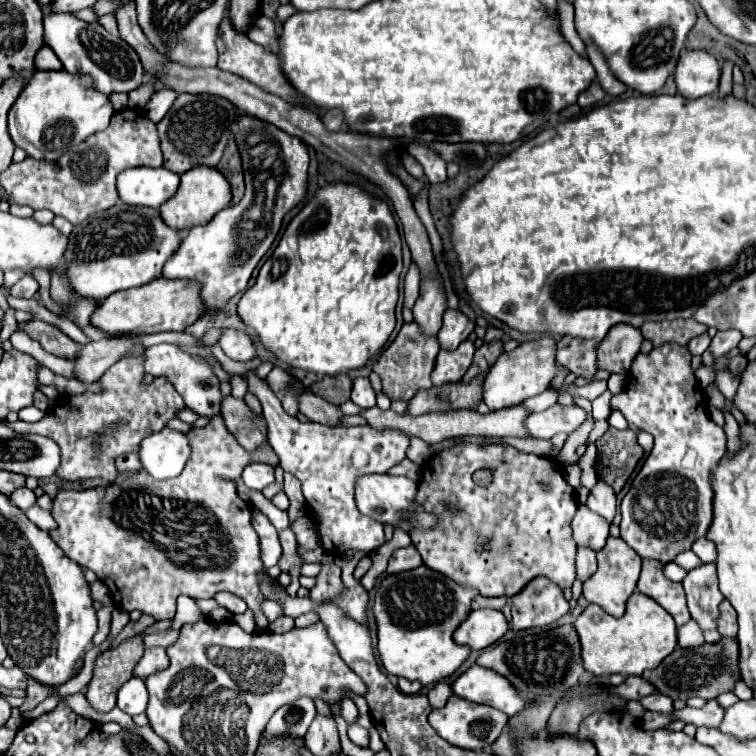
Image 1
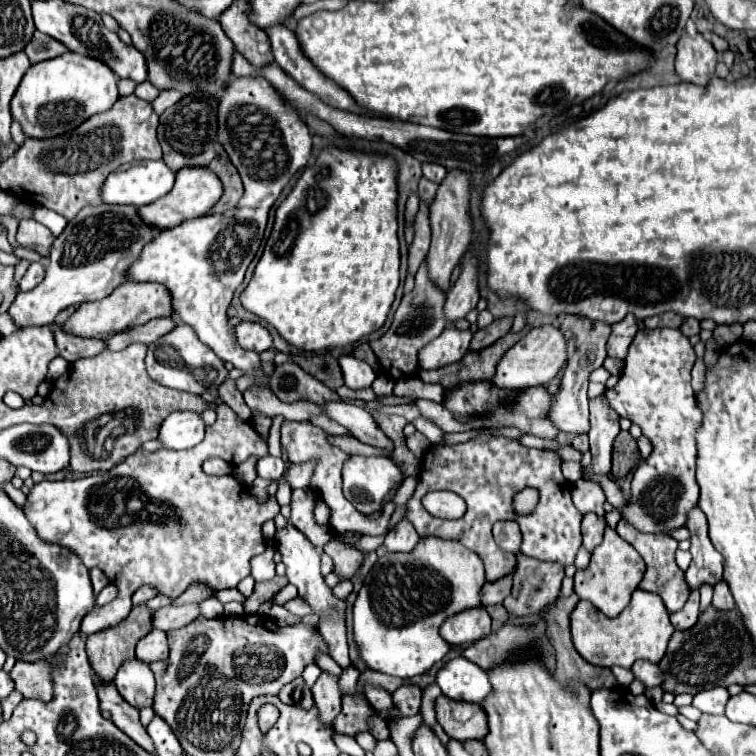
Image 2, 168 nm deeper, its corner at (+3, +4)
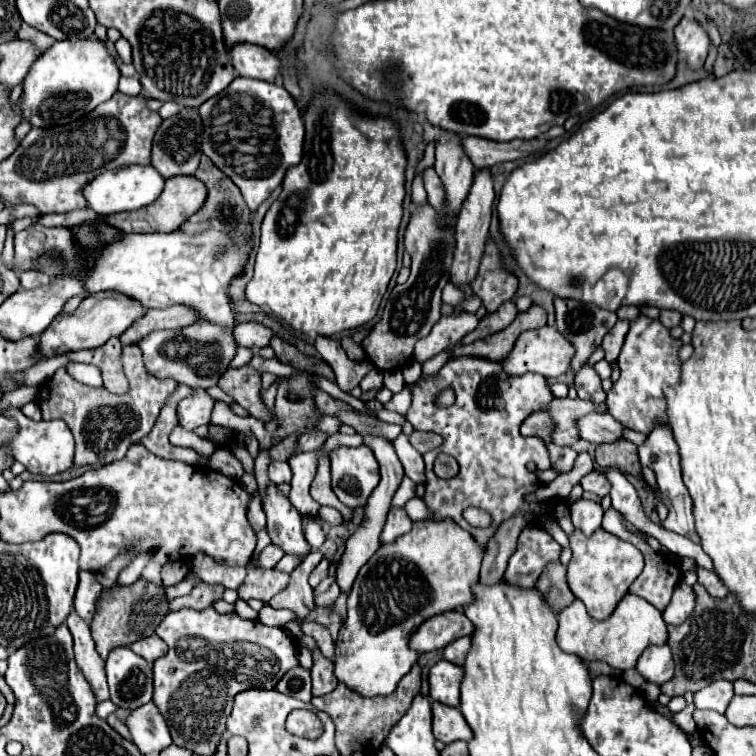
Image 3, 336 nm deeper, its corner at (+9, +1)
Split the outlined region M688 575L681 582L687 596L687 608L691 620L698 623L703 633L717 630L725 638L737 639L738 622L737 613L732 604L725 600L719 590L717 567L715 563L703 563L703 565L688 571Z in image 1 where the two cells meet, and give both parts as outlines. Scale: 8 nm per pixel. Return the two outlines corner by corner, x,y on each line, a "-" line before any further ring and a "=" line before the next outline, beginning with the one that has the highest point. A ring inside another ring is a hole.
703,563
687,574
681,583
691,620
698,623
703,633
717,630
721,613
719,606
725,598
719,590
716,564
=
722,600
720,604
720,618
718,619
718,629
717,632
725,638
735,638
737,639
738,632
738,622
737,613
732,607
732,604
728,600

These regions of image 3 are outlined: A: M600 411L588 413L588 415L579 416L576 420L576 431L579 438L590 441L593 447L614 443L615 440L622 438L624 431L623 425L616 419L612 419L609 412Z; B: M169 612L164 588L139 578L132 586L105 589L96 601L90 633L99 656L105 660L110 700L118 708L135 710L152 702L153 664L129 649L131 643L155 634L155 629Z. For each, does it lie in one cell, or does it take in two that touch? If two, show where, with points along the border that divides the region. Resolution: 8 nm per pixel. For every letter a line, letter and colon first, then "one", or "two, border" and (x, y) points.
A: one
B: two, border (128, 646), (117, 646), (105, 660)

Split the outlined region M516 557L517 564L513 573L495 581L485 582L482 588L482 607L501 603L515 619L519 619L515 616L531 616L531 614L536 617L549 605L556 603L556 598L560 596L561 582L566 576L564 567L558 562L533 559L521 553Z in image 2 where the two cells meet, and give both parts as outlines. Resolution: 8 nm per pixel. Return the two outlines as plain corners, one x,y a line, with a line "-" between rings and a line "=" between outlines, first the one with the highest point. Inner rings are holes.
517,554
517,564
512,575
512,590
509,596
501,604
506,611
515,618
515,616
536,617
539,613
544,612
549,605
556,603
556,598
560,596
562,580
564,579
564,567
558,562
543,561
533,559
533,557
=
505,575
495,581
486,581
482,588
482,607
497,605
504,602
512,590
512,575

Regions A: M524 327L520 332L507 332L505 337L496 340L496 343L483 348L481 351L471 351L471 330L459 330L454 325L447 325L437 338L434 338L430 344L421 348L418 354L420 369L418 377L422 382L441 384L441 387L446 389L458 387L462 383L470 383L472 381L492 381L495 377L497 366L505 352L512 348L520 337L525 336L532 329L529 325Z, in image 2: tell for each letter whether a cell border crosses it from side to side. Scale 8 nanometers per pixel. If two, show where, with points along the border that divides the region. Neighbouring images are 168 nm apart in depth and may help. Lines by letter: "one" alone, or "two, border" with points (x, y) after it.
A: two, border (469, 348), (455, 362), (446, 363), (441, 367), (434, 367), (432, 369), (420, 369)

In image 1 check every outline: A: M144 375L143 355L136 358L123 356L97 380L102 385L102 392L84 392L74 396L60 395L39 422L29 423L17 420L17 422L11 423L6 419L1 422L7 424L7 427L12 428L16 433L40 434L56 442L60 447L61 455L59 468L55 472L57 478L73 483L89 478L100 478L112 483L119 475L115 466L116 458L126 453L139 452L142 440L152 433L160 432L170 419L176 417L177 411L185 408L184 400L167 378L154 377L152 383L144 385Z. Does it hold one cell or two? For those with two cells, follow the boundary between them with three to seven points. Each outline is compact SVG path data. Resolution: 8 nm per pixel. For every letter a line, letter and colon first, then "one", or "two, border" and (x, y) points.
A: one

